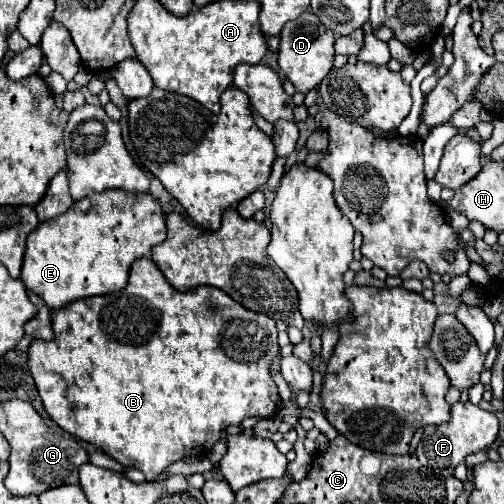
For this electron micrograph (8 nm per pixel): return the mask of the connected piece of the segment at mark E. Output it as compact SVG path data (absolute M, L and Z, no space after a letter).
M107 190L87 196L63 212L63 216L41 222L31 236L27 236L27 248L21 268L21 280L27 290L45 300L51 310L59 310L69 302L91 298L99 294L119 292L127 286L129 268L137 258L149 256L151 248L165 240L165 218L159 202L151 194L131 194L123 190Z

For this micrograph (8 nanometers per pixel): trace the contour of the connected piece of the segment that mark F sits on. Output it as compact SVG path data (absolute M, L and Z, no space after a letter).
M457 402L451 406L449 422L439 426L427 426L423 430L423 436L415 454L425 468L431 468L441 476L451 476L457 464L461 464L467 454L493 446L493 442L497 440L497 432L499 432L499 420L493 412L487 412L471 402Z

